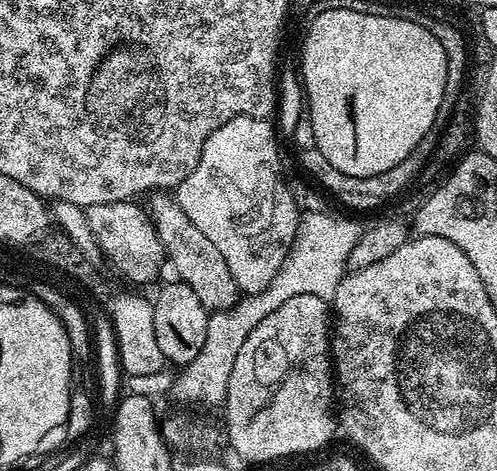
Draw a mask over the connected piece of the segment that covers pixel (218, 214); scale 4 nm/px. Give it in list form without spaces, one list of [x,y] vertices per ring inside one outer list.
[[[232,118],[222,124],[222,128],[206,140],[194,172],[174,187],[174,197],[182,212],[186,212],[198,232],[203,232],[214,243],[214,248],[222,252],[222,260],[226,260],[226,268],[230,268],[230,276],[234,276],[234,284],[238,284],[244,296],[262,293],[274,280],[294,244],[296,225],[300,222],[296,201],[288,191],[286,174],[280,171],[280,150],[270,123],[262,118]]]

